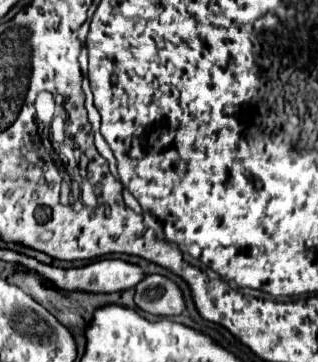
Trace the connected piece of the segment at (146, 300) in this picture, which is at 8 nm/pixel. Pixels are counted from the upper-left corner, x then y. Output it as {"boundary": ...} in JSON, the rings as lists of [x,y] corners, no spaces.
{"boundary":[[[149,274],[135,286],[135,304],[157,316],[177,316],[185,310],[181,288],[161,274]]]}

